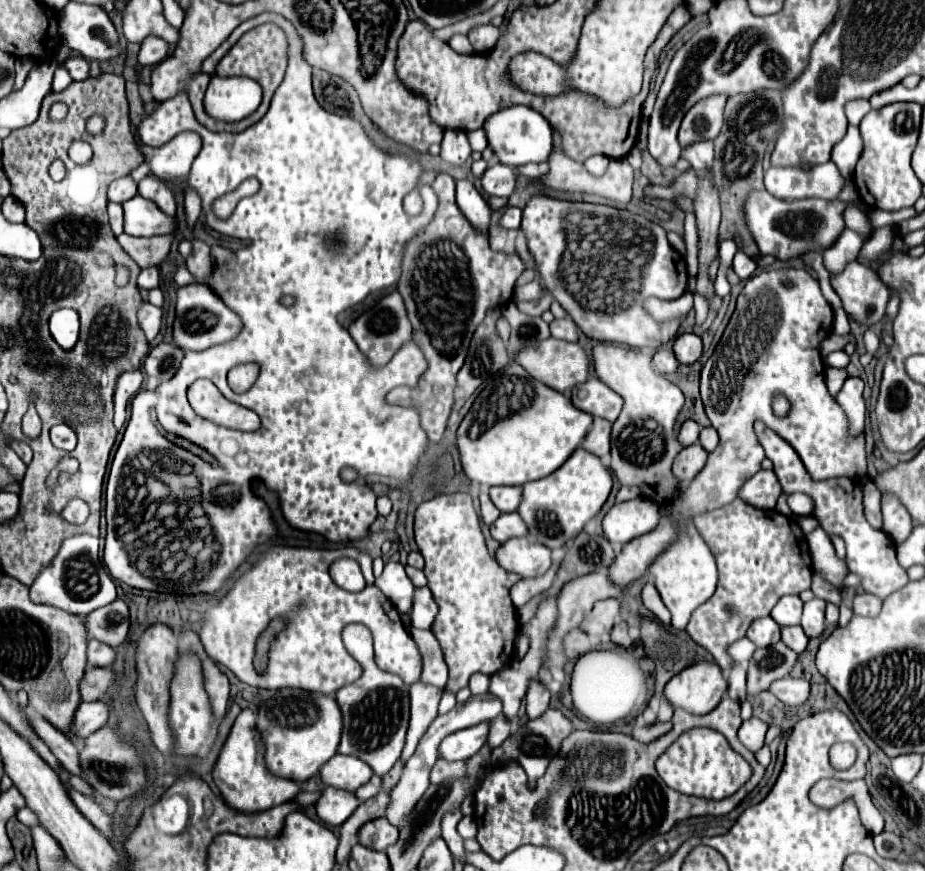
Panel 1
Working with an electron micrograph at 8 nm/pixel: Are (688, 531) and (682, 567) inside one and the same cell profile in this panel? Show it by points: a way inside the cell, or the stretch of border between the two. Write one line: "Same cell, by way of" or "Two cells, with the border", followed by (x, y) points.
Same cell, by way of (686, 551)

